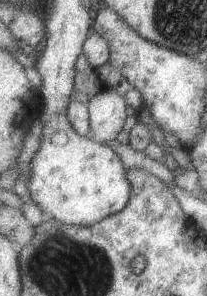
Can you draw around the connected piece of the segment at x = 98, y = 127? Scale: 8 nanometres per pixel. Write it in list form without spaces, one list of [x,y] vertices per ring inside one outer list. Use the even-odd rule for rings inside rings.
[[[106,91],[90,98],[92,138],[101,143],[115,141],[126,128],[131,108],[124,95],[118,91]]]

